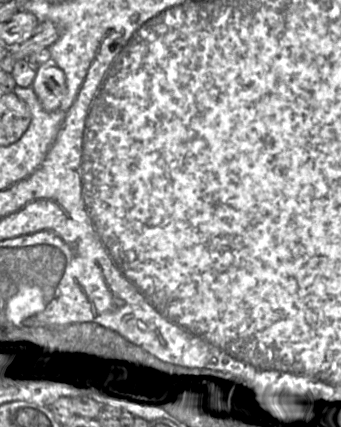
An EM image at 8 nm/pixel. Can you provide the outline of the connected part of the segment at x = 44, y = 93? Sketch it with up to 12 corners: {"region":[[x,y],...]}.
{"region":[[55,63],[37,69],[31,87],[46,111],[67,93],[65,73]]}

